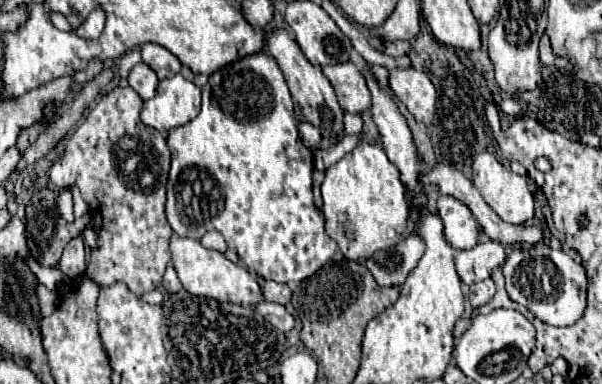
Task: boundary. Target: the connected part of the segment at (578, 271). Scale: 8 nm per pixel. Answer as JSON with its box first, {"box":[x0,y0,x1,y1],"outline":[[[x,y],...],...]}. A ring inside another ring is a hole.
{"box":[502,242,586,326],"outline":[[[538,242],[530,248],[530,252],[514,250],[506,266],[502,266],[506,278],[508,296],[532,310],[542,322],[552,326],[570,326],[574,324],[586,310],[586,272],[582,264],[574,262],[562,250],[550,250],[550,246]]]}

